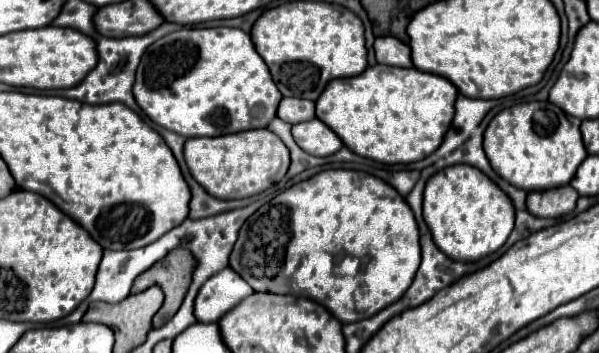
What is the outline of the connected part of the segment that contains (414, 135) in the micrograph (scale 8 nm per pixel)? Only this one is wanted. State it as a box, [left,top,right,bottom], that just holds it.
[317,65,459,165]

